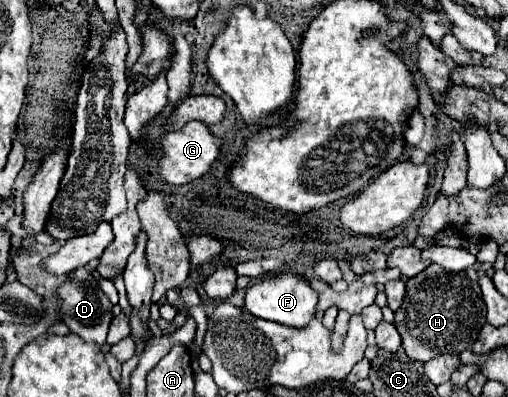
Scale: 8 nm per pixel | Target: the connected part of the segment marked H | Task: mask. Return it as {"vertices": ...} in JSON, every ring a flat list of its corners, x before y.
{"vertices":[[429,265,423,273,405,281,405,297,395,311,395,327,401,335,407,357,429,361,443,353,461,353,471,349,479,329,485,325,487,309,483,305,479,283,471,281,465,271,451,273,439,265]]}

